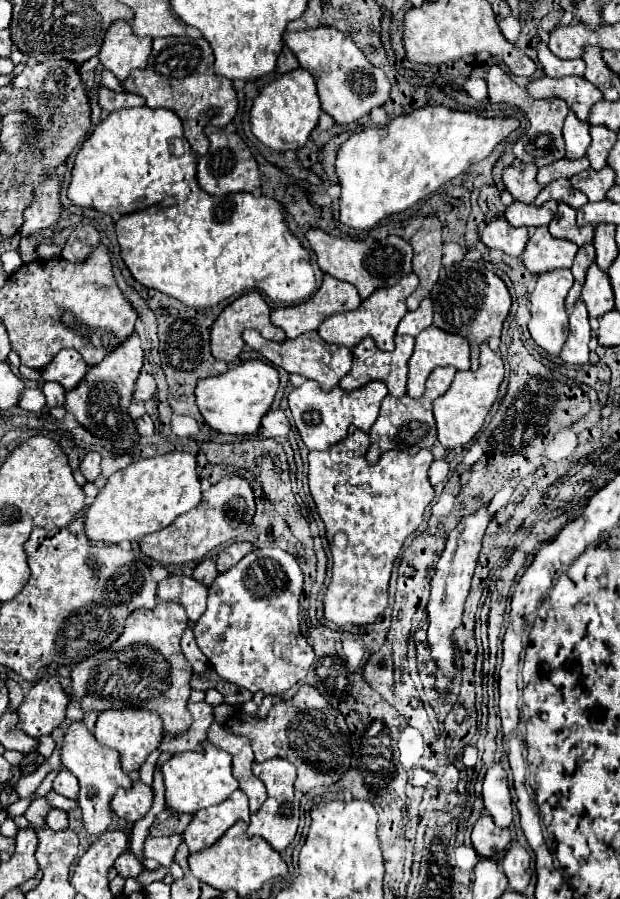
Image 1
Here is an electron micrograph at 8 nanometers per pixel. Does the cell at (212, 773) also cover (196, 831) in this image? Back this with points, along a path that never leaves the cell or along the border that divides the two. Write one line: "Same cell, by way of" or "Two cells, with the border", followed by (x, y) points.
Two cells, with the border (192, 815), (203, 808), (220, 804), (236, 789), (239, 789)

